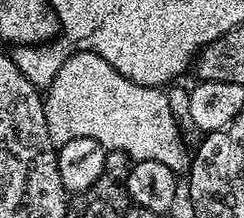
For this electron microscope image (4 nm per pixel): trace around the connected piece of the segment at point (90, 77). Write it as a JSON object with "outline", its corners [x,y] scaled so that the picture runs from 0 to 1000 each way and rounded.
{"outline":[[[316,225],[283,243],[270,294],[238,312],[238,349],[201,385],[176,436],[180,528],[189,532],[189,587],[205,606],[205,642],[234,674],[266,670],[307,633],[381,633],[418,661],[430,693],[500,688],[529,729],[648,725],[660,734],[709,734],[705,725],[766,729],[779,688],[754,674],[738,638],[746,596],[709,523],[689,436],[668,408],[631,394],[574,394],[549,367],[500,349],[418,257],[402,257],[365,229]]]}

